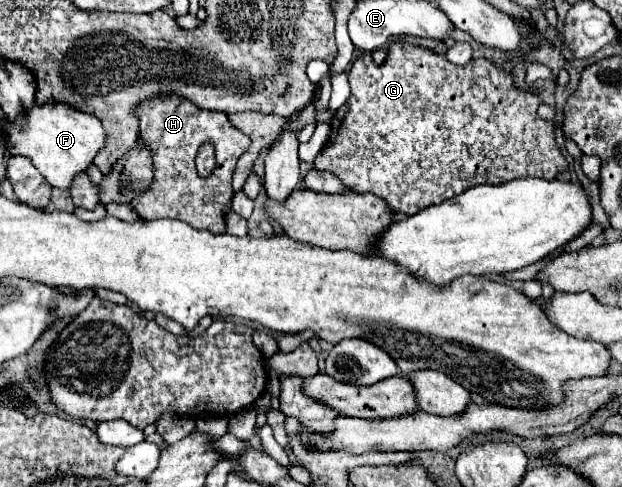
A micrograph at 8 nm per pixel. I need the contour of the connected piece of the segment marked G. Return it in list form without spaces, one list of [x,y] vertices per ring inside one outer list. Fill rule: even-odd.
[[[392,42],[390,48],[388,48],[388,56],[384,60],[384,64],[376,66],[372,62],[372,56],[366,52],[364,56],[360,56],[350,72],[348,72],[348,80],[350,80],[350,88],[352,88],[352,94],[350,98],[346,100],[346,104],[334,112],[334,118],[330,122],[330,138],[326,142],[326,146],[322,148],[322,152],[316,156],[314,160],[314,168],[318,170],[328,170],[332,174],[336,174],[336,178],[340,178],[340,182],[344,182],[344,186],[350,186],[352,192],[372,192],[376,194],[378,198],[384,198],[384,202],[388,202],[390,210],[396,212],[396,214],[406,214],[406,216],[412,216],[428,206],[434,206],[434,204],[440,204],[444,200],[450,200],[452,196],[472,188],[472,186],[480,186],[480,184],[502,184],[502,182],[510,182],[510,180],[516,180],[516,178],[524,178],[524,176],[532,176],[532,178],[544,178],[544,180],[552,180],[552,178],[558,178],[560,172],[566,172],[570,170],[568,166],[568,160],[566,156],[562,154],[562,148],[556,140],[556,134],[554,134],[554,122],[552,122],[552,128],[550,128],[550,120],[542,120],[538,118],[536,114],[536,108],[538,104],[542,102],[538,96],[530,94],[528,90],[522,90],[522,88],[516,88],[512,84],[512,76],[500,68],[496,68],[492,62],[488,62],[486,58],[476,58],[472,62],[468,62],[466,66],[456,66],[452,62],[448,62],[444,56],[436,56],[432,54],[430,50],[426,48],[420,48],[420,46],[412,46],[408,42]]]

